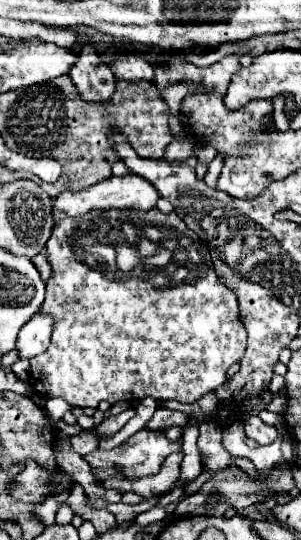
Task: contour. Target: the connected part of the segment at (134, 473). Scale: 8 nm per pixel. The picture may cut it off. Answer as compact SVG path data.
M142 429L136 435L132 435L126 443L124 449L114 449L114 451L94 451L84 455L84 459L88 461L88 465L92 467L92 471L98 475L98 479L108 477L108 473L112 473L112 469L124 469L124 473L128 473L128 477L142 477L148 473L158 473L160 465L164 463L164 457L168 457L168 453L174 453L176 449L182 447L182 439L180 441L170 441L164 431L150 431L150 429Z

